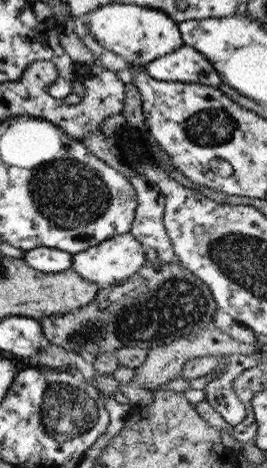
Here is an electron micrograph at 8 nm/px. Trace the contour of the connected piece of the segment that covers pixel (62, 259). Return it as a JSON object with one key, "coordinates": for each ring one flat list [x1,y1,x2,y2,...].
{"coordinates":[[39,247,26,251,24,260,29,267,39,272,57,274,71,269,73,256,55,248]]}

